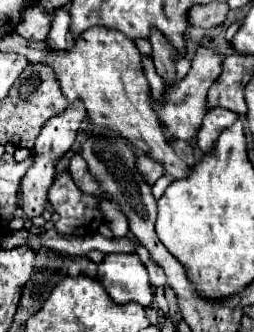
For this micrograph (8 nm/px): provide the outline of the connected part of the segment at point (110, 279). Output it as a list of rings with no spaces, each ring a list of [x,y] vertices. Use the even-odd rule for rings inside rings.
[[[111,253],[97,265],[97,281],[105,287],[109,297],[123,305],[137,301],[139,305],[151,305],[151,283],[145,265],[139,257],[129,253]]]

